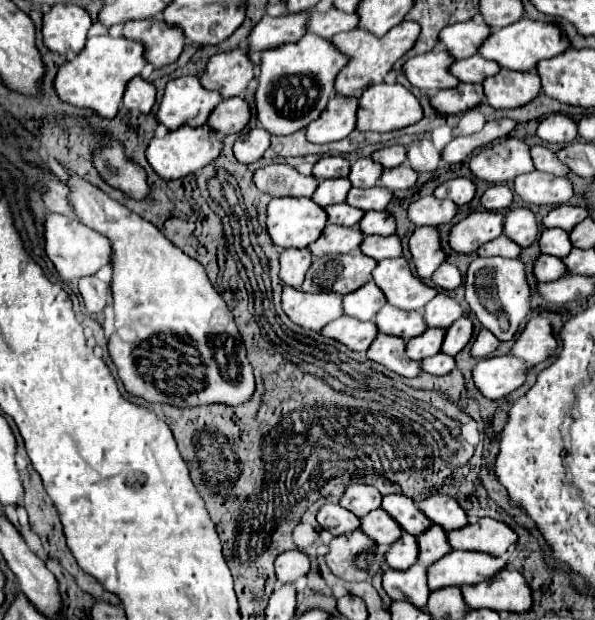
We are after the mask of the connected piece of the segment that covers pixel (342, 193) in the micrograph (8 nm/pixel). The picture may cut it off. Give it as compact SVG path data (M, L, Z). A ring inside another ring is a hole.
M323 179L319 181L319 187L311 195L311 199L321 207L327 207L331 203L343 203L349 189L351 185L347 179Z

